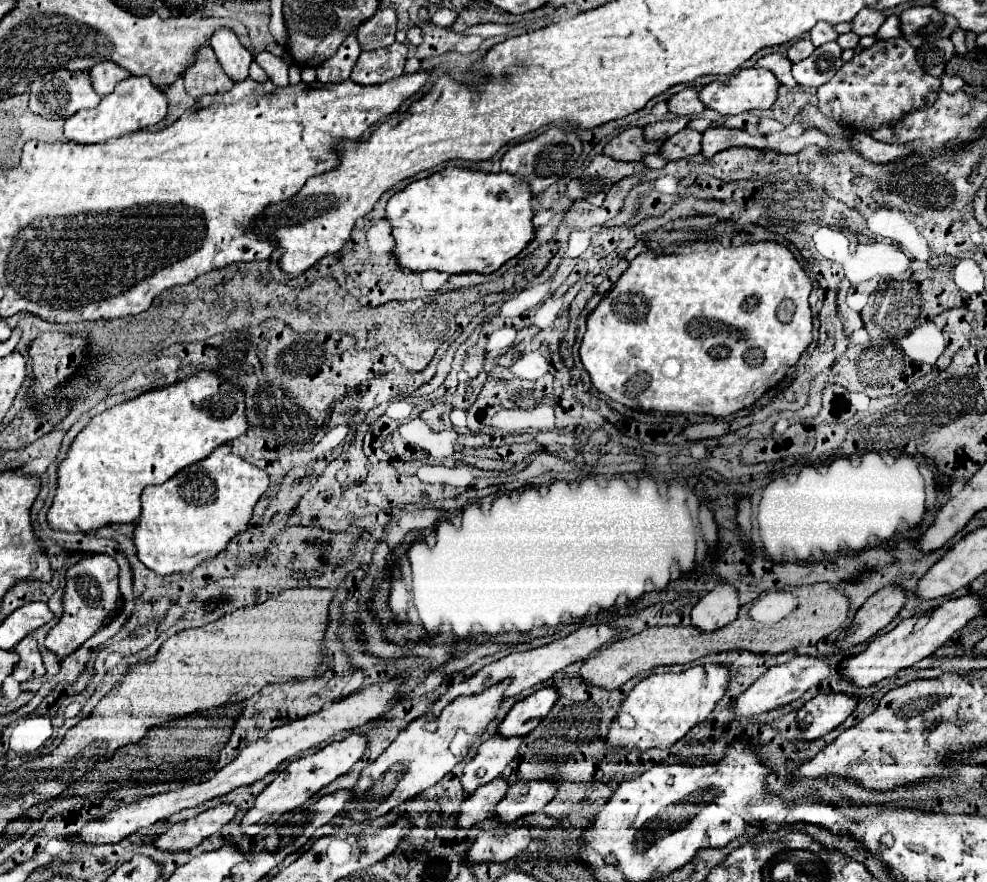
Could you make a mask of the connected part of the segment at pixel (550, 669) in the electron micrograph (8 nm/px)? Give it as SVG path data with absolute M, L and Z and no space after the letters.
M588 626L588 628L580 628L580 630L572 632L570 636L562 638L562 640L550 642L550 644L546 644L546 646L540 646L540 648L534 648L534 650L526 650L526 652L508 654L506 658L496 660L496 662L484 666L482 670L478 670L476 676L472 676L472 678L468 678L468 680L464 680L464 682L460 682L460 684L452 684L452 686L448 688L448 692L442 694L442 696L432 704L430 714L438 716L438 714L444 710L444 706L446 706L448 702L456 700L458 696L478 694L478 692L482 692L482 690L494 686L494 684L500 684L500 682L504 682L504 680L510 680L510 684L508 684L508 688L506 688L506 692L504 692L504 698L516 696L518 692L522 692L522 690L526 690L526 688L532 688L532 686L536 686L536 684L540 684L540 682L546 682L554 672L562 670L564 666L570 666L570 664L574 664L574 662L582 662L584 658L592 656L594 652L598 652L606 642L610 642L610 640L612 640L616 634L620 634L620 632L622 632L622 630L612 630L612 628L608 628L608 626Z

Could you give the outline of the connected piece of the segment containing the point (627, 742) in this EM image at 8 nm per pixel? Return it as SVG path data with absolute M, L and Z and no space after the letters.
M694 666L684 672L652 674L640 680L624 698L616 718L608 728L608 752L616 754L620 750L650 750L650 748L670 748L688 730L704 722L704 718L714 710L716 702L724 696L730 682L730 670L726 666Z

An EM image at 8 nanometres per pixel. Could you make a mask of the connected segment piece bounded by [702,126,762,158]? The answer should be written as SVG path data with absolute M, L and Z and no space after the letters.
M710 128L704 132L704 140L702 140L702 154L712 158L714 154L718 154L724 148L730 146L746 146L746 148L762 148L758 144L754 144L754 136L748 134L746 130L734 130L734 128Z

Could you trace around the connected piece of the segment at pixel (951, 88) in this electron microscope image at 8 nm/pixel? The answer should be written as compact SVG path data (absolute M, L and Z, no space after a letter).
M942 74L942 76L940 76L940 80L942 80L942 90L944 90L944 92L948 92L948 94L952 94L952 92L956 92L956 90L960 90L960 88L964 86L964 82L962 82L958 76Z

